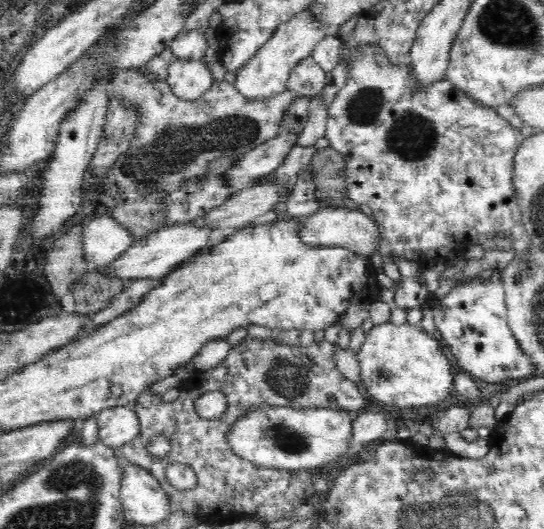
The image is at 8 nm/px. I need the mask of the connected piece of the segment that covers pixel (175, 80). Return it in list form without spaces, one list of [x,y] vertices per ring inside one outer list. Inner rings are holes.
[[[174,59],[168,67],[167,85],[175,97],[183,101],[197,101],[214,81],[205,59],[199,61]]]

